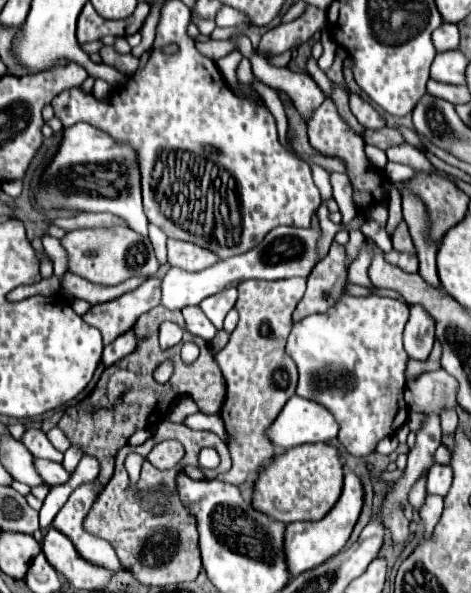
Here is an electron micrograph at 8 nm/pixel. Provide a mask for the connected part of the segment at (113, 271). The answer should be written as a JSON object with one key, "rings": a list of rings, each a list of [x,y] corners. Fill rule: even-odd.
{"rings":[[[94,227],[94,229],[74,229],[60,239],[62,247],[68,253],[68,271],[76,273],[92,283],[118,285],[130,277],[150,277],[158,271],[160,263],[154,255],[150,241],[142,235],[136,235],[130,227]]]}

